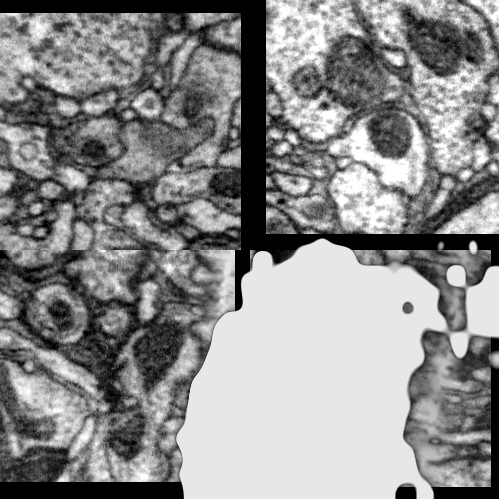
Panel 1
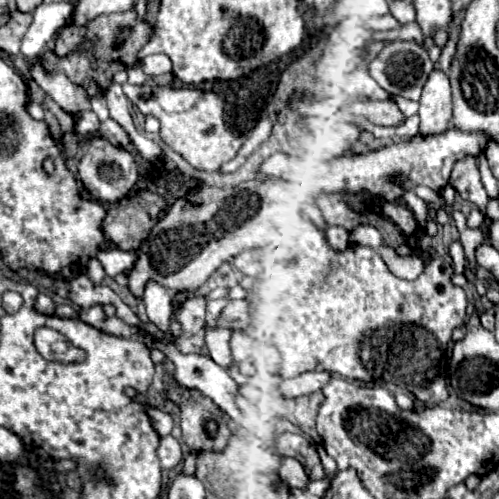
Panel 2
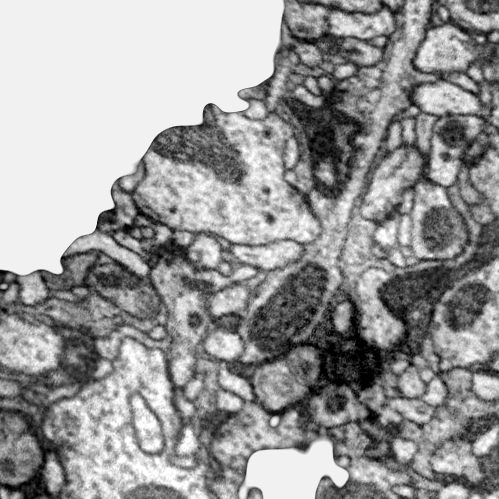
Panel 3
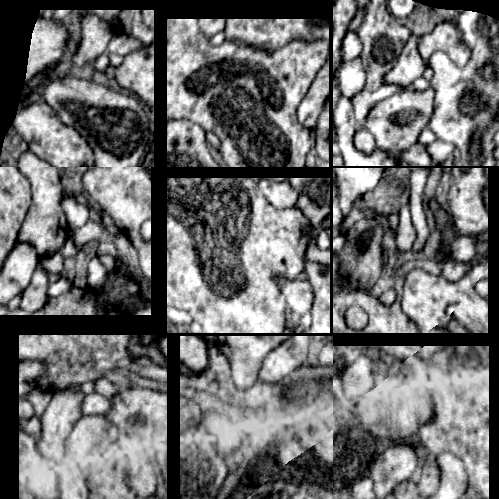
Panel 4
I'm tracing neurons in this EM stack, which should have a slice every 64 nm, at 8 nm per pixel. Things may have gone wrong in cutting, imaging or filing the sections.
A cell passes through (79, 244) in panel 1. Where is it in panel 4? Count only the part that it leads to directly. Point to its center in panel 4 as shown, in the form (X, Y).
(280, 194)

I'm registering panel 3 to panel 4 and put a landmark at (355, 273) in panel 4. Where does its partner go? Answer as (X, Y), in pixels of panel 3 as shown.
(159, 292)

